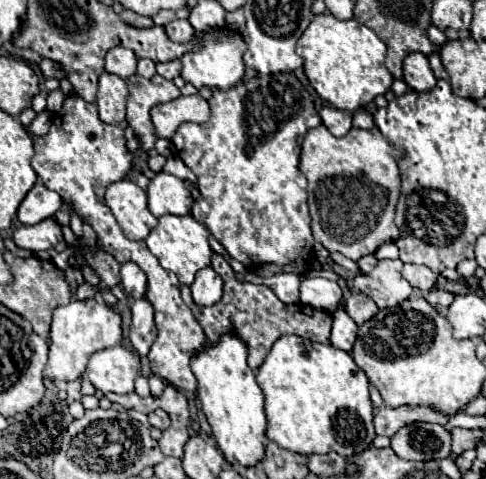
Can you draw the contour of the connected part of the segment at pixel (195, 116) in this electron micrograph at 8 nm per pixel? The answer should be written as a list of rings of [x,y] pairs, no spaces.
[[[201,95],[179,97],[151,109],[155,135],[161,139],[171,139],[181,123],[205,123],[209,115],[209,105],[205,99],[201,99]]]

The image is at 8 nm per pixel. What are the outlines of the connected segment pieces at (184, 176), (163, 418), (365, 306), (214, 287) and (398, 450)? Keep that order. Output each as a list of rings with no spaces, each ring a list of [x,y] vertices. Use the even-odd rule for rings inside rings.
[[[170,155],[169,157],[167,157],[163,171],[175,175],[181,180],[191,181],[194,185],[194,189],[191,190],[191,194],[194,200],[201,198],[201,194],[197,189],[197,177],[195,177],[195,174],[183,163],[179,156]]]
[[[155,409],[153,413],[149,413],[149,423],[163,431],[163,429],[167,429],[171,425],[171,419],[169,419],[169,415],[163,409]]]
[[[353,293],[347,301],[345,301],[345,311],[351,315],[351,319],[357,323],[357,325],[363,325],[365,321],[369,321],[377,311],[377,303],[367,297],[365,293]]]
[[[205,267],[197,273],[191,285],[191,297],[195,305],[215,305],[223,293],[223,279],[211,269]]]
[[[435,423],[405,425],[391,437],[391,449],[401,459],[445,459],[451,455],[451,433]]]

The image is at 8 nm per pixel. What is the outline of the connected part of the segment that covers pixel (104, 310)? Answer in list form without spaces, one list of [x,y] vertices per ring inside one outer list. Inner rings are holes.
[[[99,297],[77,301],[73,299],[69,305],[61,305],[53,311],[51,337],[49,337],[49,361],[45,367],[45,377],[53,381],[73,381],[83,377],[85,365],[95,351],[115,347],[123,339],[121,333],[121,315],[103,303]]]

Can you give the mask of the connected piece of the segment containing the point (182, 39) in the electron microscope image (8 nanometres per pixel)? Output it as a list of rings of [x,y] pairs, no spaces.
[[[179,19],[173,21],[173,23],[169,23],[169,25],[165,25],[165,33],[167,33],[167,37],[173,39],[175,43],[189,43],[195,31],[193,31],[191,27],[185,29],[183,25],[187,25],[187,23],[181,23]]]

